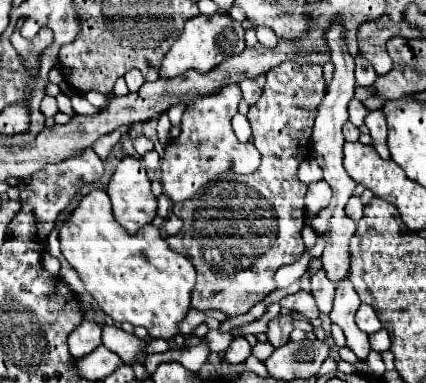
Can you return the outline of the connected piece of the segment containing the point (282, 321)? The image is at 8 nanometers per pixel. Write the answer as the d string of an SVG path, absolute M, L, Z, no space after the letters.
M277 315L275 319L269 321L269 329L267 329L267 337L269 337L269 343L273 347L281 347L289 341L289 333L293 329L303 329L303 331L313 331L313 325L309 321L295 321L293 317L289 315Z

